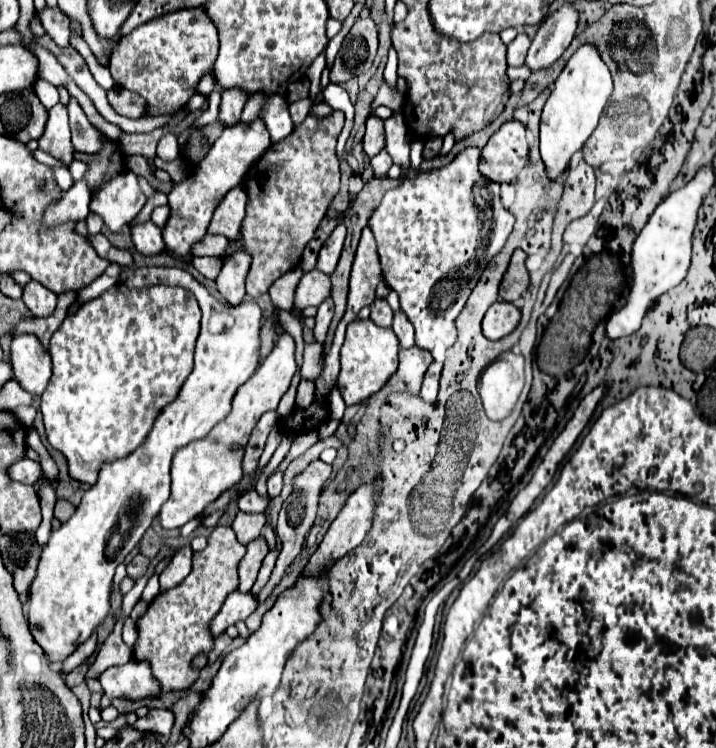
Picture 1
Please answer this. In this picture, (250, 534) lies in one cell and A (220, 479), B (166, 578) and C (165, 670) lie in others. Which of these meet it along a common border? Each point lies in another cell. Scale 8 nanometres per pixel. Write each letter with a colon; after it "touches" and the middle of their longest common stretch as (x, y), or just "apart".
A: apart
B: apart
C: touches (236, 537)

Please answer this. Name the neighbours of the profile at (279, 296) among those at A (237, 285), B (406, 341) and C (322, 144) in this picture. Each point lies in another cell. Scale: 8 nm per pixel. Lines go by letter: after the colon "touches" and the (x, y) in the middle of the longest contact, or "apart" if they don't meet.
A: apart
B: apart
C: touches (281, 275)

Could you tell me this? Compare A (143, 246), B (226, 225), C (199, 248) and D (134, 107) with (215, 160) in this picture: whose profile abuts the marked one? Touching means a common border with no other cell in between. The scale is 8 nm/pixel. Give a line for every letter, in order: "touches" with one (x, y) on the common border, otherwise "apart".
A: touches (162, 239)
B: touches (219, 204)
C: touches (195, 243)
D: apart

